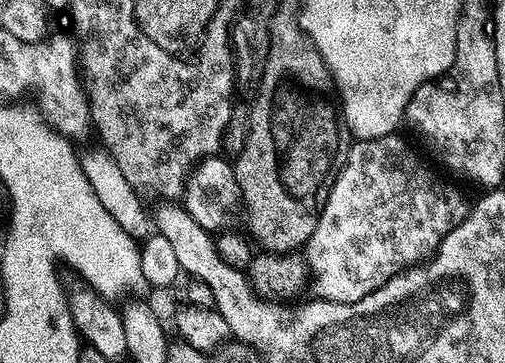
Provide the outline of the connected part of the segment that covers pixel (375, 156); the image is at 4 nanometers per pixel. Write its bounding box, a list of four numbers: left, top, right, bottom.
[305,133,469,302]

